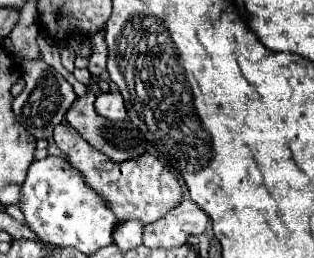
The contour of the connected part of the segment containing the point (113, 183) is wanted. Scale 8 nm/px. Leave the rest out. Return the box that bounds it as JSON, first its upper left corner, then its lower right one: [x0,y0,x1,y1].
[54,123,182,225]

